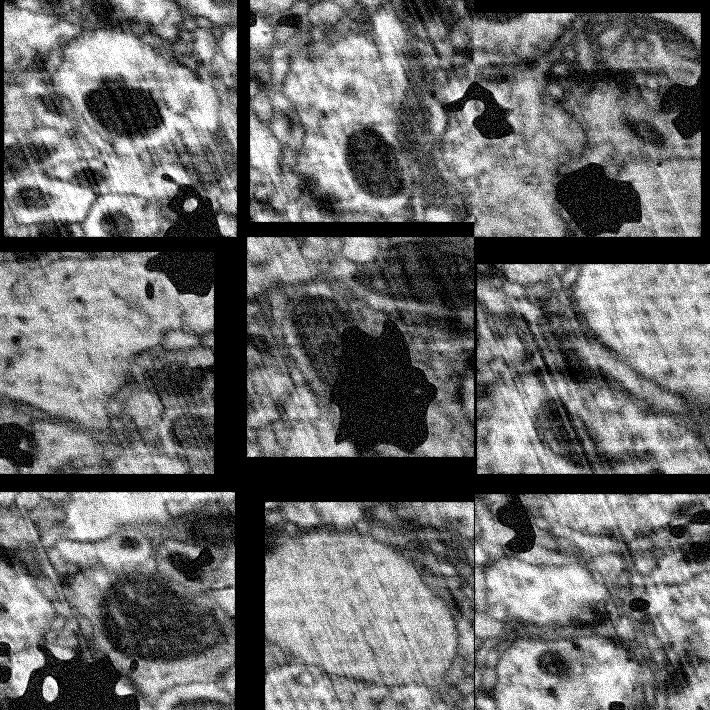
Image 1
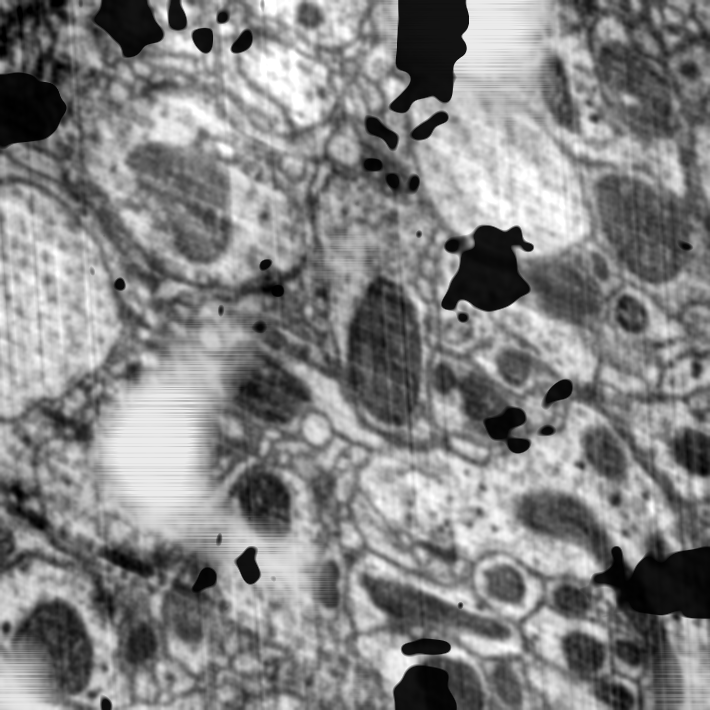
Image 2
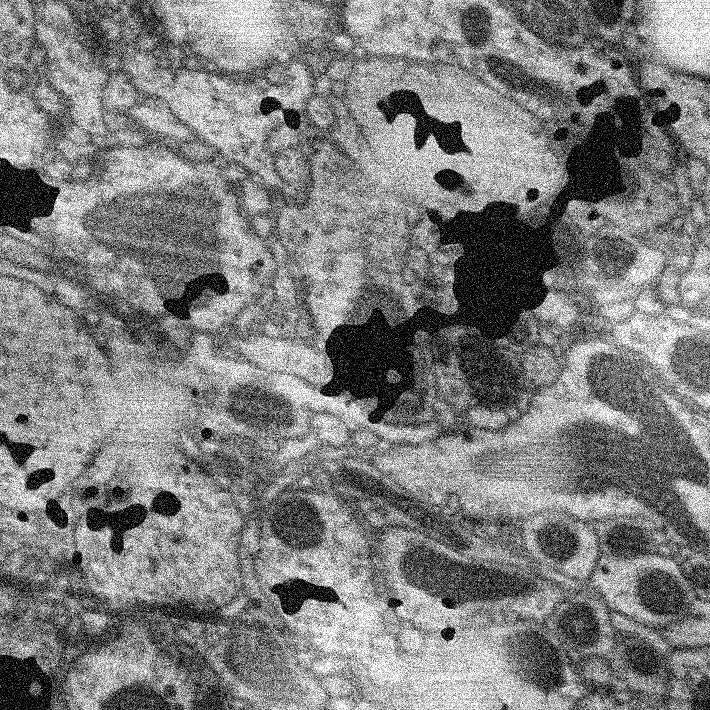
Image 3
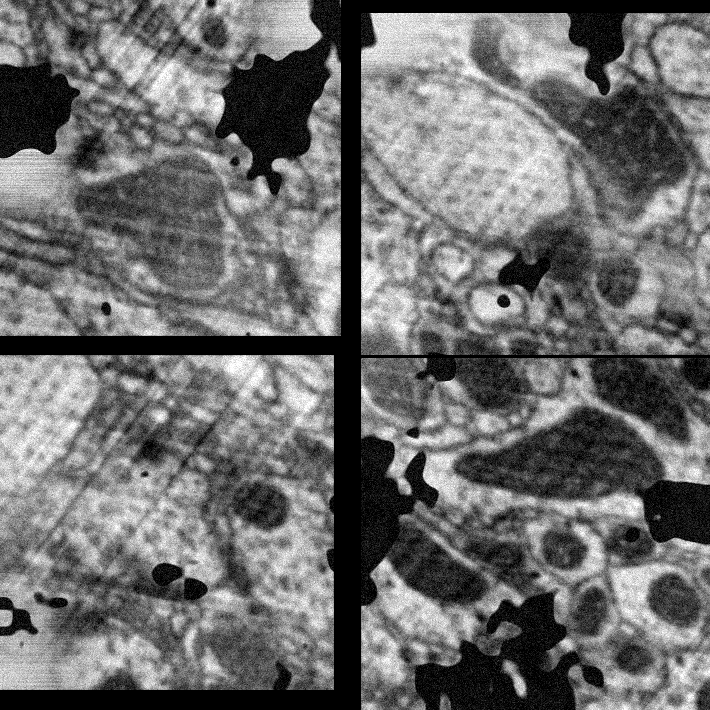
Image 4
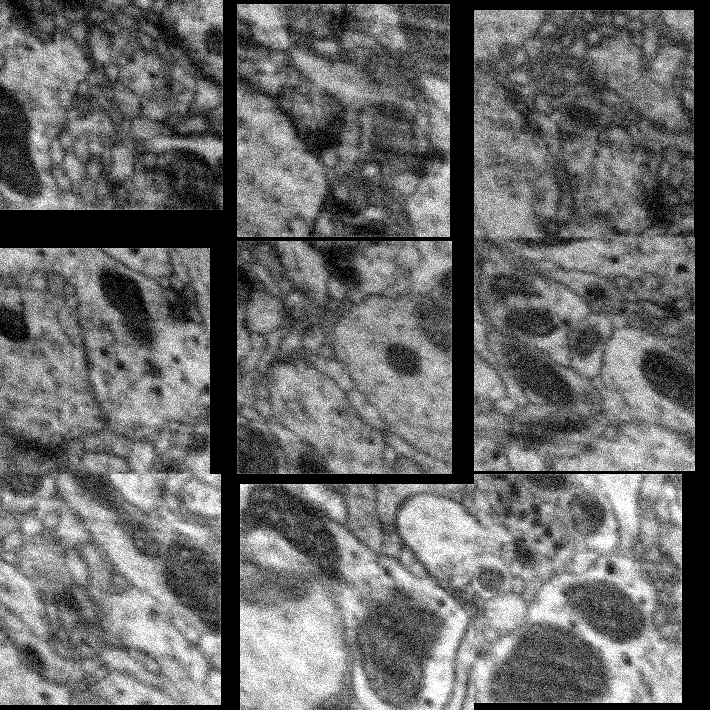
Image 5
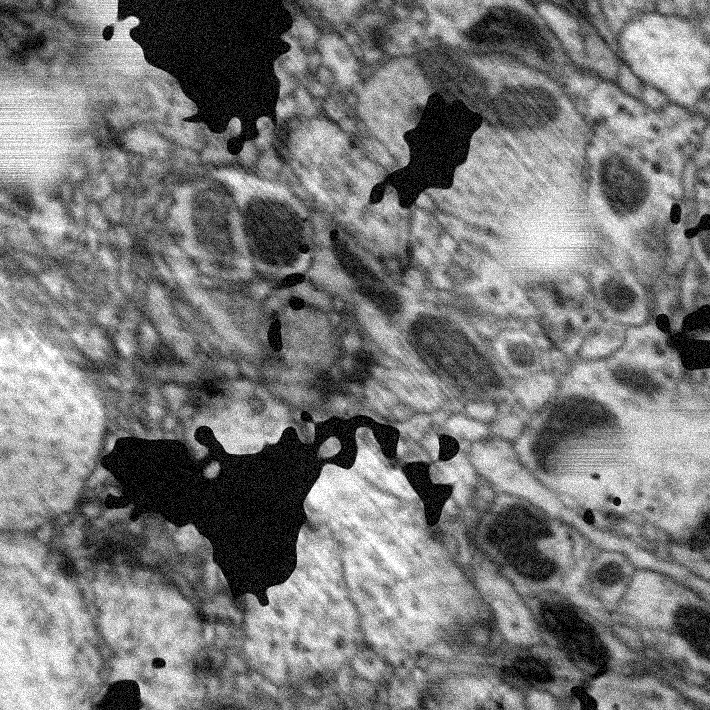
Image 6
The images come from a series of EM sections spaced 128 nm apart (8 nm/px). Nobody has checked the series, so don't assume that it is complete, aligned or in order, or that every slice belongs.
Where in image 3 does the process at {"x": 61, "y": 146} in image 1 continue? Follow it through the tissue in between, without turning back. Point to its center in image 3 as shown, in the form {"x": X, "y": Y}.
{"x": 709, "y": 623}

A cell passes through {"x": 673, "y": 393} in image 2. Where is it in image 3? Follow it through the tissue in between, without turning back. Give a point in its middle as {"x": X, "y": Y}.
{"x": 700, "y": 282}

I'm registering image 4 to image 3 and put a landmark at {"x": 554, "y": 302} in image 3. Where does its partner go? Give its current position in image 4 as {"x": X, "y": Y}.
{"x": 559, "y": 314}

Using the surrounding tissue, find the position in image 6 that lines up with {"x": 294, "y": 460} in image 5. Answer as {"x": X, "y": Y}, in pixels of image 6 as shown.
{"x": 315, "y": 219}

